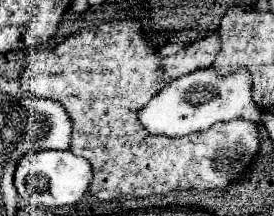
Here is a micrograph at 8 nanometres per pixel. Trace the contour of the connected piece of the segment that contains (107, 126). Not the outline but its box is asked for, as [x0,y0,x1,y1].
[22,21,258,197]

